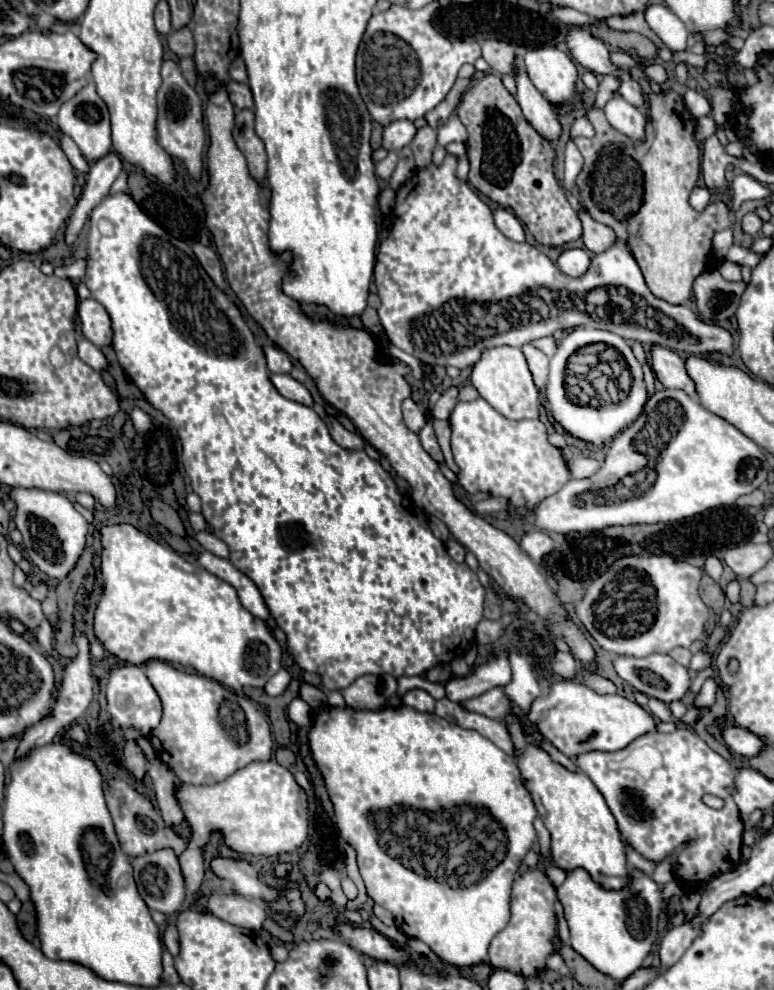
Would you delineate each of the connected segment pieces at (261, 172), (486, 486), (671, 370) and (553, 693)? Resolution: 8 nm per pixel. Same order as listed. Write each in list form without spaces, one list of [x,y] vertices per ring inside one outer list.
[[[240,110],[236,114],[232,136],[234,136],[238,150],[248,160],[250,176],[258,182],[264,180],[266,178],[266,150],[264,150],[262,140],[254,132],[254,112],[252,110]]]
[[[486,400],[458,402],[450,414],[452,454],[458,464],[458,480],[470,494],[488,492],[508,500],[508,512],[524,508],[534,512],[542,500],[556,494],[568,480],[570,470],[560,448],[548,440],[540,420],[508,420]]]
[[[652,346],[652,354],[650,354],[650,364],[652,364],[652,370],[656,374],[656,378],[666,386],[666,388],[678,388],[678,390],[684,390],[688,396],[696,398],[698,392],[696,392],[696,384],[694,380],[690,378],[690,374],[686,372],[686,364],[684,360],[668,350],[668,348],[658,348],[658,346]]]
[[[558,680],[550,686],[548,696],[538,696],[526,714],[544,738],[548,738],[568,758],[578,758],[586,752],[616,752],[626,748],[638,736],[656,728],[652,714],[642,706],[622,696],[598,694],[578,680]]]

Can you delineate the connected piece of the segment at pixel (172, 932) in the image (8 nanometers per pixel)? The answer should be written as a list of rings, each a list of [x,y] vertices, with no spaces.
[[[168,925],[163,933],[162,940],[165,949],[167,949],[173,957],[179,954],[178,931],[175,925]]]

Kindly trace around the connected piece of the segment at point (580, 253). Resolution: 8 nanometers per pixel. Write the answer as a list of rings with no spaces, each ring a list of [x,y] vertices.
[[[578,248],[566,250],[558,258],[558,266],[564,274],[568,274],[572,278],[582,278],[590,268],[590,254],[586,250],[578,250]]]

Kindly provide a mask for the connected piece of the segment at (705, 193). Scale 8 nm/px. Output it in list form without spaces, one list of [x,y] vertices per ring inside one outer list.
[[[695,187],[690,195],[690,204],[697,211],[703,211],[710,201],[710,192],[704,187]]]

